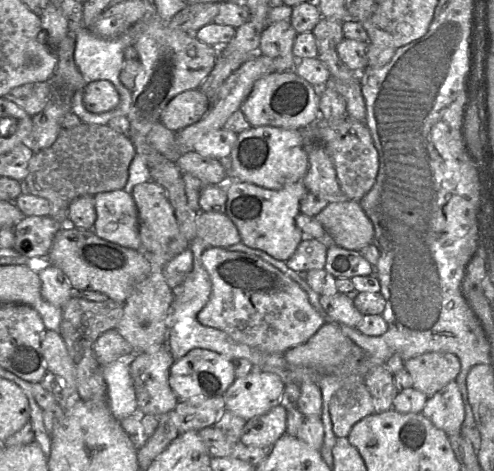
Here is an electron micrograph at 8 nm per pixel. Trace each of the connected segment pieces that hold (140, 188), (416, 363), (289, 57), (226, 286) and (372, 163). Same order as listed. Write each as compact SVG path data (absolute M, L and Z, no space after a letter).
M150 180L136 185L131 195L138 209L142 249L151 252L159 250L178 231L174 210L166 190Z
M427 352L404 361L413 381L413 388L432 397L460 372L460 360L449 352Z
M268 22L260 38L259 53L271 58L274 71L294 69L297 58L293 53L293 44L297 32L291 22Z
M210 246L201 262L211 282L211 293L198 321L223 331L237 343L283 355L306 343L326 324L298 283L257 256Z
M320 113L317 126L325 139L342 194L348 199L360 201L372 189L379 171L378 151L366 122L350 116L343 120L327 120Z

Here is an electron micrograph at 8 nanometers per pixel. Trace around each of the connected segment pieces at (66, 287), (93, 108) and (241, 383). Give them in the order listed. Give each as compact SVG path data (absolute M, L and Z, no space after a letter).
M46 262L37 273L42 297L54 306L61 308L75 293L68 278L58 267Z
M94 80L85 85L83 103L90 112L105 113L119 105L120 96L110 81Z
M253 366L248 375L235 378L228 388L224 395L225 410L245 421L261 416L280 404L284 386L277 374Z

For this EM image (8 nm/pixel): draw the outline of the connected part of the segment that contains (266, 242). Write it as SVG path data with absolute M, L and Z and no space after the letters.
M226 177L226 214L236 226L241 242L252 249L264 251L273 258L287 262L297 250L304 234L296 224L300 201L307 192L303 180L281 190L269 190L248 182Z

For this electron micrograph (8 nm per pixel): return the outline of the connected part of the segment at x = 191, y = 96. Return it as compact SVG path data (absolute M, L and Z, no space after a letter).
M198 88L175 96L161 113L161 123L169 130L179 131L199 122L210 110L210 102Z

